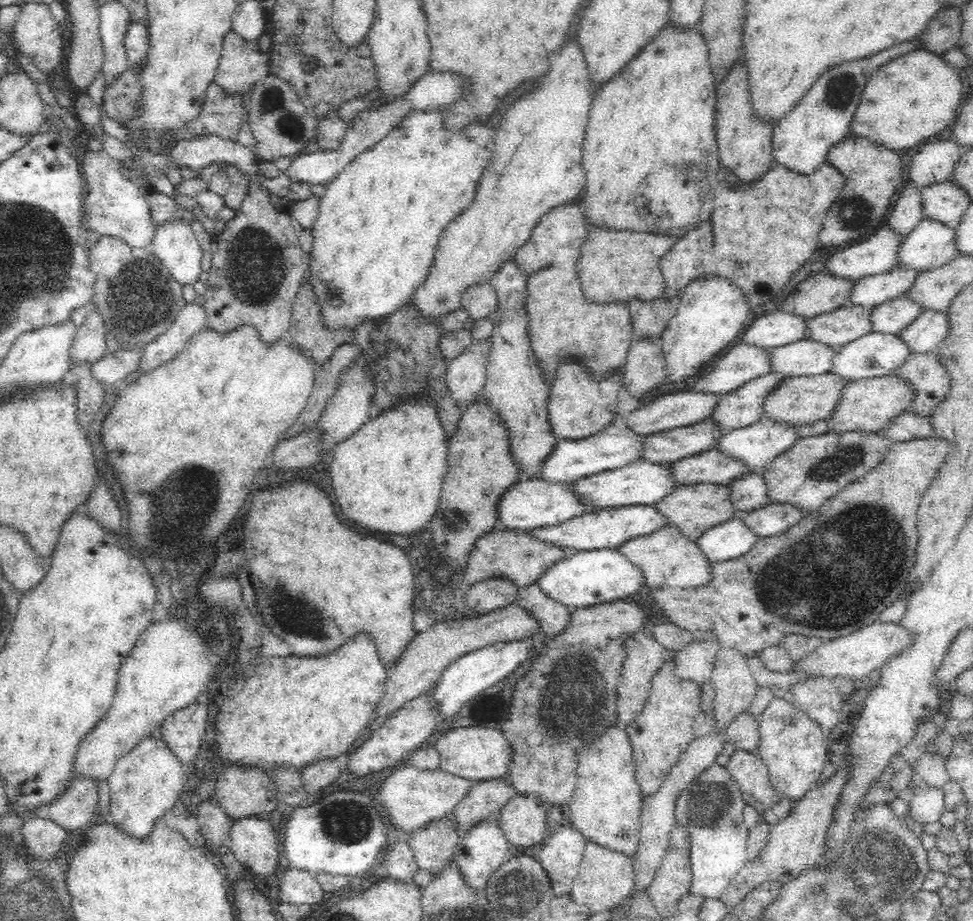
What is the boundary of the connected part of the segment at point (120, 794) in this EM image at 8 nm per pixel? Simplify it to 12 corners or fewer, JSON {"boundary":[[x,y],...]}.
{"boundary":[[150,736],[107,777],[108,822],[146,840],[185,767]]}

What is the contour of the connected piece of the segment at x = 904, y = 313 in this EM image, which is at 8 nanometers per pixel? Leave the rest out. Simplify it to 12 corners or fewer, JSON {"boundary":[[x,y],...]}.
{"boundary":[[908,294],[872,308],[872,331],[898,335],[923,310]]}

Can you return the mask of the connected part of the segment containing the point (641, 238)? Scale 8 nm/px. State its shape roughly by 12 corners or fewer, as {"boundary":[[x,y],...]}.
{"boundary":[[588,230],[576,272],[589,304],[663,296],[676,239]]}

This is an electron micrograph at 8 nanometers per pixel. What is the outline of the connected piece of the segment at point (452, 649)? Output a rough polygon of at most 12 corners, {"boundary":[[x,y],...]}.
{"boundary":[[515,602],[430,625],[386,672],[386,722],[463,654],[543,632]]}

